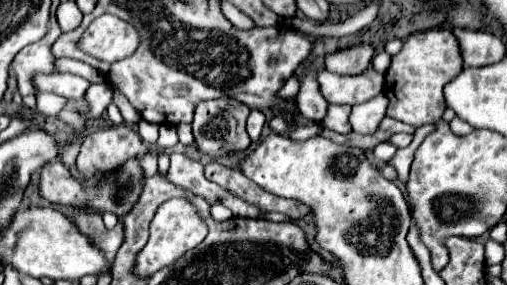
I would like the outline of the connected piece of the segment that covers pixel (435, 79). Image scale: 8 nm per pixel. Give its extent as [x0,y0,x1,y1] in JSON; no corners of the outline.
[383,27,463,127]

